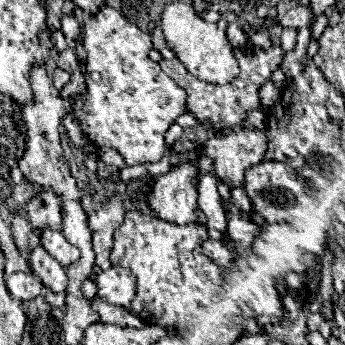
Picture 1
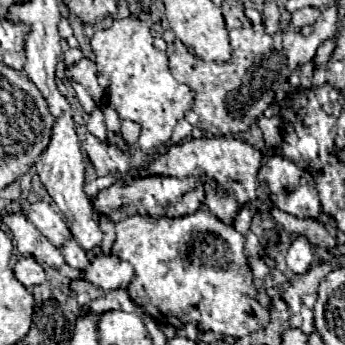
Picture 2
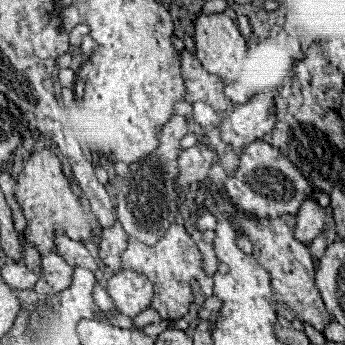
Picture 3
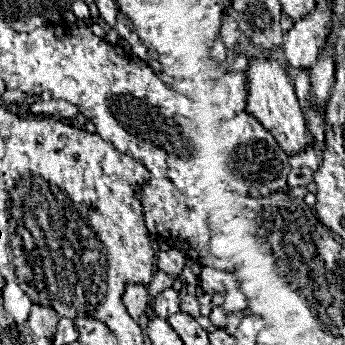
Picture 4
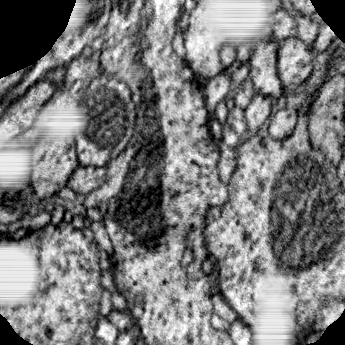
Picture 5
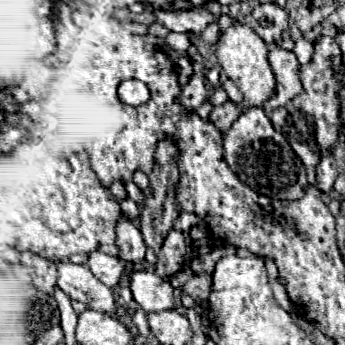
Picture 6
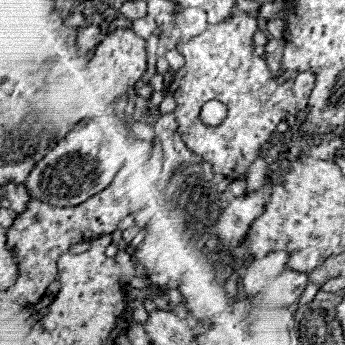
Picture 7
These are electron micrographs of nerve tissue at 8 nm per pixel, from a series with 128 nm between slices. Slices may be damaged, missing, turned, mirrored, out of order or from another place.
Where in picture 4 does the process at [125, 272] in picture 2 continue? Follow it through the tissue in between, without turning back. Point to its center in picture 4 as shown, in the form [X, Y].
[196, 340]

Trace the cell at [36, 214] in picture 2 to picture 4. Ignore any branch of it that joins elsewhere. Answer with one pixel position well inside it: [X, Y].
[136, 299]

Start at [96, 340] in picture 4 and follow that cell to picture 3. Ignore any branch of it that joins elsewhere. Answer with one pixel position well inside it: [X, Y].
[57, 272]

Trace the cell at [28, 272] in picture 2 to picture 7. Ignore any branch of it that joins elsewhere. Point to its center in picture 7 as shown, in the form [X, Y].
[336, 284]

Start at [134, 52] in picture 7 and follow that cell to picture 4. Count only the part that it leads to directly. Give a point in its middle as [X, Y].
[270, 94]

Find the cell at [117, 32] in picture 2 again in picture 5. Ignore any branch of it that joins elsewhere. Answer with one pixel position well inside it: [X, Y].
[157, 186]

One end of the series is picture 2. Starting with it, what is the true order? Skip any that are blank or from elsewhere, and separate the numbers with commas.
2, 1, 3, 7, 6, 5, 4

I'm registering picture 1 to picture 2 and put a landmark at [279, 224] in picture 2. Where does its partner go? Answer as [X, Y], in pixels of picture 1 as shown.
[278, 233]

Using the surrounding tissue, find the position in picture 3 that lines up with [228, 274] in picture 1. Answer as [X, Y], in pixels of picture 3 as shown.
[229, 263]

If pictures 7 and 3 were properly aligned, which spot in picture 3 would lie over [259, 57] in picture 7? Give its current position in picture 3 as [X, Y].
[93, 38]

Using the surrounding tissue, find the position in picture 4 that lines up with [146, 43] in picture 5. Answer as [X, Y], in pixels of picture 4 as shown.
[275, 238]

